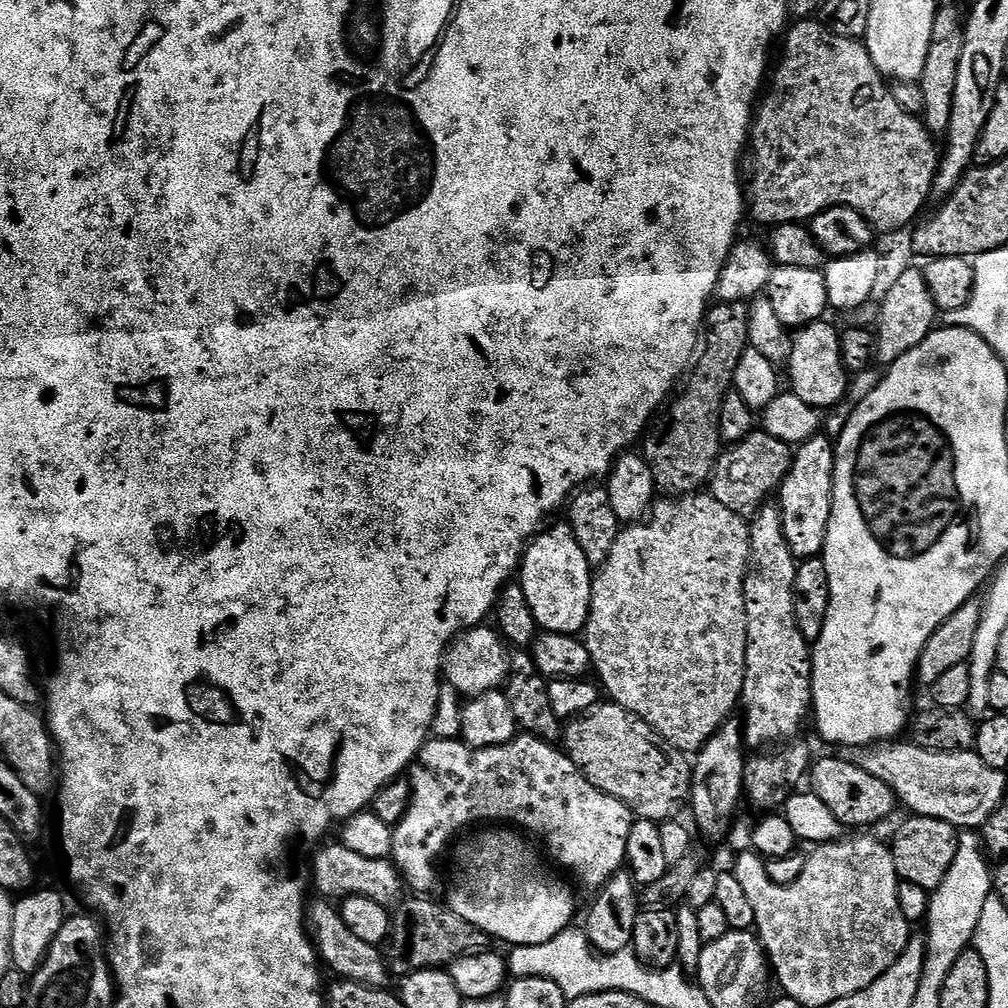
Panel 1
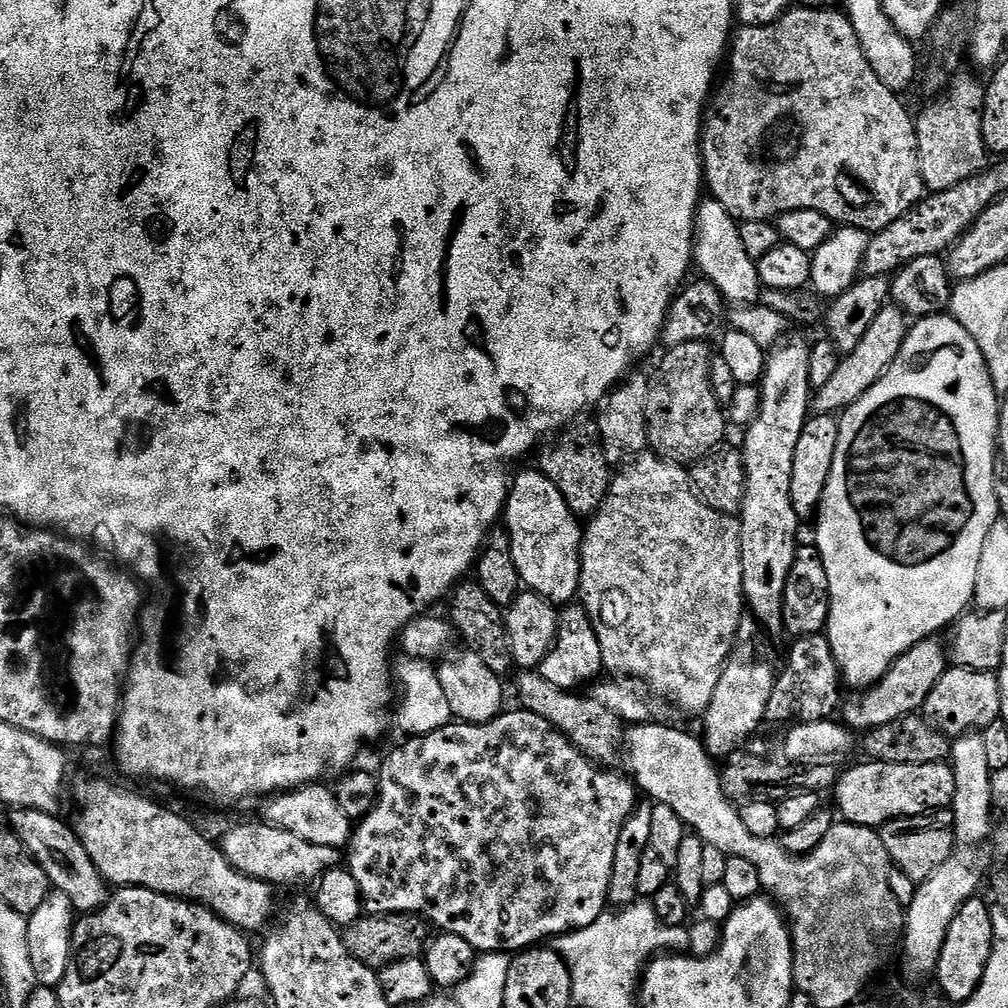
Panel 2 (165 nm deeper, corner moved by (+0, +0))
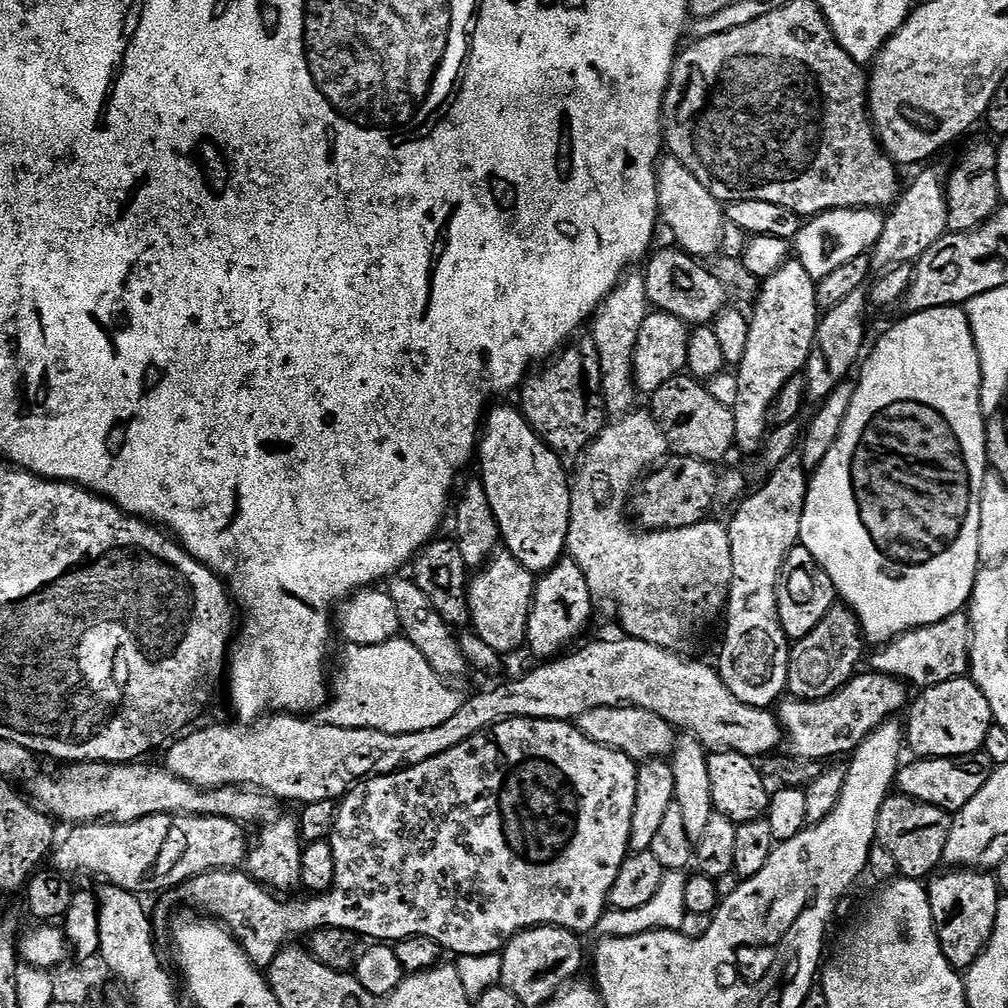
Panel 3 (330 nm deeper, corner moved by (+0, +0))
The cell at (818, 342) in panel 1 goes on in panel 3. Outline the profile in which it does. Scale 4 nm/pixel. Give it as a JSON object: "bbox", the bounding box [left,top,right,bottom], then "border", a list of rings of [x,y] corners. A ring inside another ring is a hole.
{"bbox":[642,246,730,326],"border":[[[679,246],[671,247],[672,248],[664,248],[661,252],[653,251],[651,255],[647,257],[646,265],[648,264],[648,269],[644,268],[642,273],[644,275],[645,290],[648,295],[649,305],[651,305],[655,311],[670,314],[689,326],[711,325],[729,303],[730,299],[726,290],[723,289],[722,283],[714,278],[710,268],[701,263],[697,257],[689,256],[688,253]]]}

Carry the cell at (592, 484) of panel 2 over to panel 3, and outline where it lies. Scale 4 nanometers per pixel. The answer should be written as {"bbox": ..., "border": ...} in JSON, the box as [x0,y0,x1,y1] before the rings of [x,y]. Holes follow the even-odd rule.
{"bbox":[518,339,606,458],"border":[[[592,339],[579,340],[569,343],[567,347],[551,357],[543,367],[536,370],[541,370],[541,372],[533,371],[525,376],[524,383],[518,389],[518,397],[520,396],[518,407],[524,413],[524,417],[527,418],[528,425],[561,458],[579,457],[606,426],[606,411],[602,394],[602,370],[599,369],[598,350],[595,349],[595,343]]]}

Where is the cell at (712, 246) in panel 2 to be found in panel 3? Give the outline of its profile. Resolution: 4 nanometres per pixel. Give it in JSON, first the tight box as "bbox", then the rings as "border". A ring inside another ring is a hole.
{"bbox":[656,154,726,257],"border":[[[671,154],[665,155],[656,169],[656,193],[660,203],[659,219],[662,221],[663,227],[665,224],[672,231],[672,236],[676,239],[673,241],[689,256],[715,257],[720,252],[722,230],[726,223],[726,212],[721,201],[716,200],[714,194],[710,194],[710,190],[706,190],[706,186],[702,186],[702,182],[698,182],[698,178],[694,178],[694,174],[690,174],[690,170],[686,170],[686,166],[682,166],[682,162]]]}

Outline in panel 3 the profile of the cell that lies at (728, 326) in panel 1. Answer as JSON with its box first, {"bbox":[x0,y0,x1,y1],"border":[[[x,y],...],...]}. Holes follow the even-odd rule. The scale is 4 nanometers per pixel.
{"bbox":[650,374,736,462],"border":[[[687,374],[675,376],[666,382],[666,386],[651,393],[650,400],[652,417],[658,422],[662,434],[668,439],[669,449],[675,455],[717,462],[736,448],[732,409],[715,400],[714,394],[710,394],[701,381],[693,380]]]}

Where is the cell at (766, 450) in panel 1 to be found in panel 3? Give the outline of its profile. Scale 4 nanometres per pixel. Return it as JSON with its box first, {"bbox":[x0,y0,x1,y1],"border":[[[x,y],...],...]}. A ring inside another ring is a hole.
{"bbox":[634,455,718,532],"border":[[[669,455],[655,470],[649,471],[639,481],[634,492],[634,516],[640,519],[639,527],[644,530],[661,532],[667,528],[685,528],[699,524],[709,515],[712,503],[718,500],[718,472],[707,460],[695,460],[689,456]]]}

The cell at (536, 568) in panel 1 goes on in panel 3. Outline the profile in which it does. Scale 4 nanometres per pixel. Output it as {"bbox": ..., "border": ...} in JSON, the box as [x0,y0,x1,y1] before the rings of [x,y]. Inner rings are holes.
{"bbox":[478,407,570,574],"border":[[[519,407],[495,408],[487,413],[478,440],[478,476],[490,498],[503,547],[533,574],[543,574],[560,561],[568,546],[570,476],[560,465],[561,457],[528,425]]]}

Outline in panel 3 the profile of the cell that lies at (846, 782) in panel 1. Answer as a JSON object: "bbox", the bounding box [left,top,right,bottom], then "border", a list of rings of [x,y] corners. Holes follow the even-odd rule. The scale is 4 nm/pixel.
{"bbox":[895,751,993,814],"border":[[[987,751],[972,752],[968,756],[947,756],[946,758],[916,758],[913,764],[905,763],[896,774],[895,787],[899,795],[909,796],[915,800],[926,802],[930,806],[938,806],[943,812],[955,814],[986,786],[992,777],[993,763]]]}

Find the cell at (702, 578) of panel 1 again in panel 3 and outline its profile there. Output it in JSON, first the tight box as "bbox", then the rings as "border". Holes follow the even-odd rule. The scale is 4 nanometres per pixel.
{"bbox":[566,410,734,653],"border":[[[633,410],[605,426],[579,457],[580,469],[576,476],[574,472],[570,484],[572,497],[566,552],[578,570],[586,574],[593,601],[597,605],[609,604],[616,611],[616,620],[624,627],[625,637],[683,653],[684,647],[694,643],[707,630],[708,624],[725,615],[730,582],[734,578],[734,558],[730,554],[727,527],[723,523],[715,524],[712,518],[701,519],[694,526],[667,528],[661,532],[632,529],[628,525],[630,497],[638,481],[649,469],[659,465],[669,452],[668,439],[662,434],[651,411]]]}

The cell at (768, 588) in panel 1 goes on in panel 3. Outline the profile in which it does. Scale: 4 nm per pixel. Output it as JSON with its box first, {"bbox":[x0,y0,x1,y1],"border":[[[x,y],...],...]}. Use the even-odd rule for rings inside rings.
{"bbox":[732,258,818,453],"border":[[[795,258],[789,259],[787,264],[783,264],[776,273],[763,281],[759,296],[750,312],[750,338],[746,338],[746,354],[742,354],[742,362],[735,369],[738,378],[738,402],[732,407],[732,413],[736,448],[739,451],[759,453],[770,431],[768,416],[770,420],[776,397],[784,389],[784,384],[790,382],[790,378],[801,375],[804,367],[808,365],[818,323],[816,286],[817,281],[813,280],[810,274],[806,274],[806,266],[802,266]]]}

